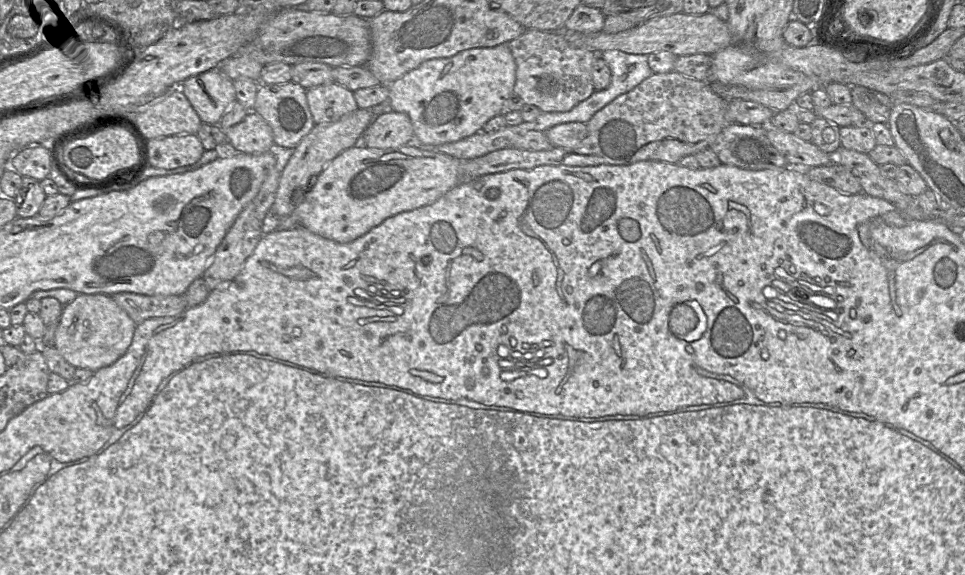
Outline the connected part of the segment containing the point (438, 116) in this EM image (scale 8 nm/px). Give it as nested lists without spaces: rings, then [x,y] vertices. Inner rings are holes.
[[[507,43],[494,47],[471,48],[451,57],[427,60],[393,83],[389,83],[389,98],[387,105],[383,106],[383,112],[407,114],[412,122],[414,140],[423,145],[452,143],[482,132],[486,122],[506,112],[506,101],[514,94],[515,81],[516,64]]]

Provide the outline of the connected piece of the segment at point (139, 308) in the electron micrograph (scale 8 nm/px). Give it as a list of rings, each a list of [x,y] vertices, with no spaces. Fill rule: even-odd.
[[[123,292],[112,297],[136,324],[150,318],[180,315],[187,308],[183,295],[148,296]]]

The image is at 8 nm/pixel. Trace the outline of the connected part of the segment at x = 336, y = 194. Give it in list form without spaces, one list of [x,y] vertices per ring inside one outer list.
[[[357,144],[354,147],[343,151],[325,166],[322,172],[314,179],[313,184],[304,192],[302,200],[297,205],[291,215],[294,215],[297,218],[300,226],[304,227],[305,229],[316,235],[341,244],[350,243],[365,235],[373,228],[379,226],[386,219],[402,212],[411,211],[432,204],[439,198],[441,198],[444,194],[446,194],[448,191],[463,183],[459,176],[459,166],[461,163],[460,161],[461,160],[453,158],[446,154],[423,150],[410,144],[391,149],[371,149],[364,145]]]

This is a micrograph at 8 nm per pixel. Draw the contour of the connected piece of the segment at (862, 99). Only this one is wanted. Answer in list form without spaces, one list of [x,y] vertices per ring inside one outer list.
[[[851,87],[852,104],[867,118],[868,124],[885,123],[888,125],[894,102],[888,95],[863,87]]]

